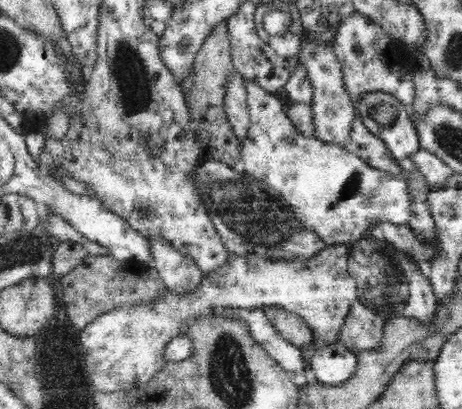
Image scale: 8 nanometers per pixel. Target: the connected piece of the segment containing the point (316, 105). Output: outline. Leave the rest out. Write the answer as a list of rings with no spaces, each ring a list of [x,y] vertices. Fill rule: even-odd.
[[[307,30],[303,32],[303,45],[297,55],[296,62],[300,62],[307,70],[314,93],[312,97],[313,126],[315,126],[315,137],[327,143],[336,143],[344,146],[351,135],[355,110],[353,100],[347,86],[343,82],[343,66],[337,59],[332,45],[318,45],[307,36]]]

